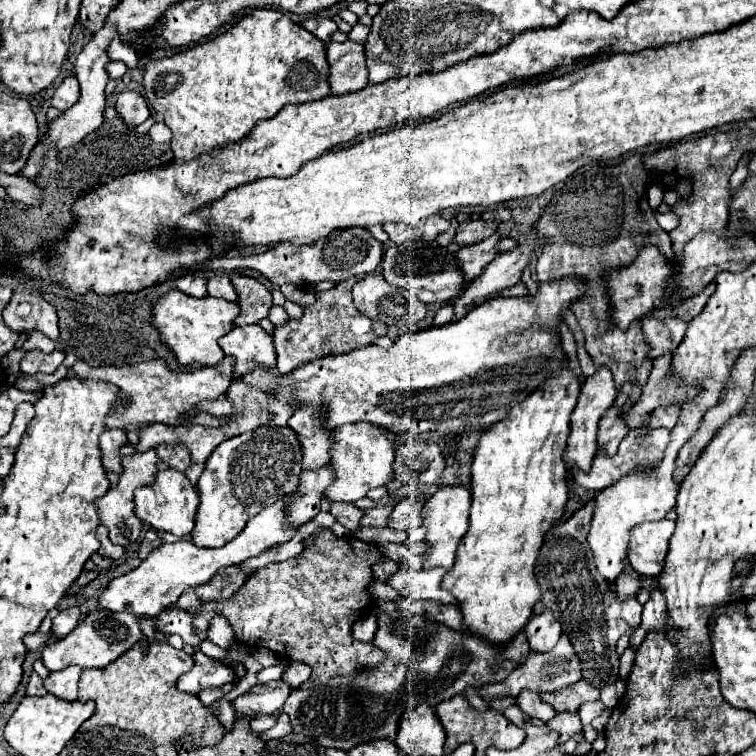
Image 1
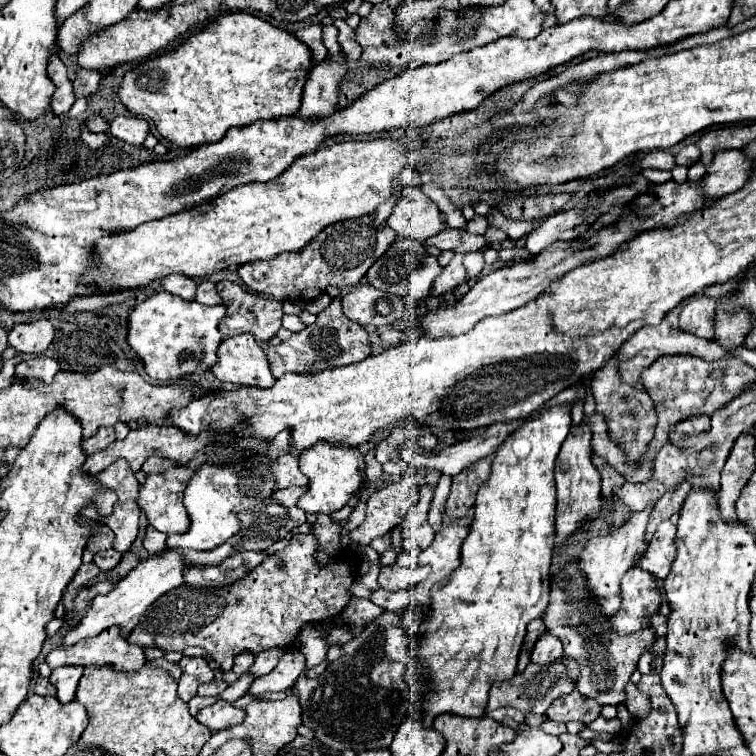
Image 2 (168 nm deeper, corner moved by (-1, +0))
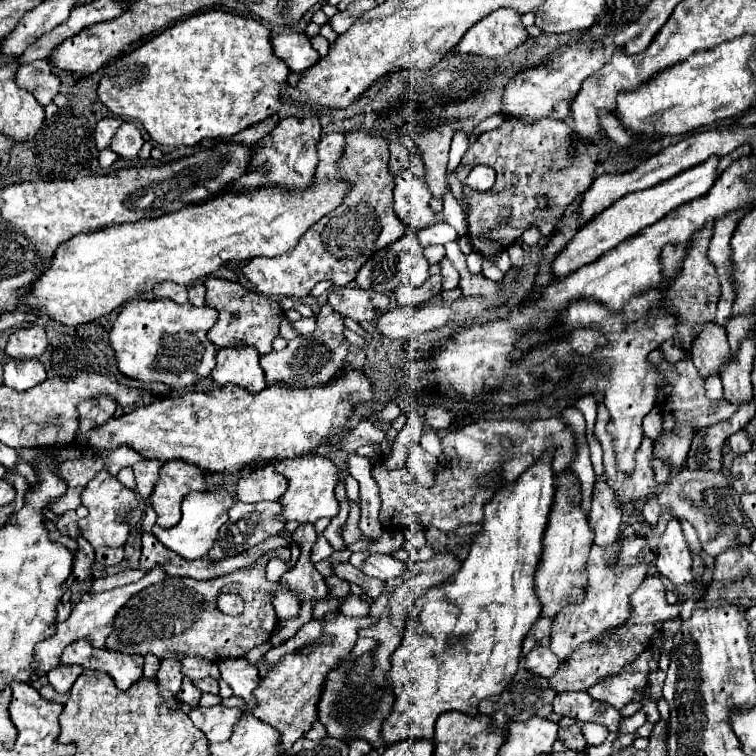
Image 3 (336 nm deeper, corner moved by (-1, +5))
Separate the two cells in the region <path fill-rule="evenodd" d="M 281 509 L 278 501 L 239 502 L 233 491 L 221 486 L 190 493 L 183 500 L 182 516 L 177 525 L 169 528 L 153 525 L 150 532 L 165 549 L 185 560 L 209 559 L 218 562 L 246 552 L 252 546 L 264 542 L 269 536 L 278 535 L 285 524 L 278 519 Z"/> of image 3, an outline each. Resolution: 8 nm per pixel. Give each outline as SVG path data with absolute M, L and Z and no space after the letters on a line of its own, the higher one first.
M225 487L208 489L208 491L196 491L190 493L182 503L182 516L179 523L173 527L162 528L161 525L153 525L151 534L157 538L165 549L171 550L185 560L206 559L207 552L215 543L220 526L228 519L229 507L238 502L233 491Z
M278 501L236 502L236 504L229 507L228 519L226 519L223 526L220 526L215 543L207 552L206 559L218 562L225 558L238 556L252 546L257 546L257 544L264 542L269 536L278 535L278 532L282 531L285 524L278 519L278 513L281 509L282 506Z

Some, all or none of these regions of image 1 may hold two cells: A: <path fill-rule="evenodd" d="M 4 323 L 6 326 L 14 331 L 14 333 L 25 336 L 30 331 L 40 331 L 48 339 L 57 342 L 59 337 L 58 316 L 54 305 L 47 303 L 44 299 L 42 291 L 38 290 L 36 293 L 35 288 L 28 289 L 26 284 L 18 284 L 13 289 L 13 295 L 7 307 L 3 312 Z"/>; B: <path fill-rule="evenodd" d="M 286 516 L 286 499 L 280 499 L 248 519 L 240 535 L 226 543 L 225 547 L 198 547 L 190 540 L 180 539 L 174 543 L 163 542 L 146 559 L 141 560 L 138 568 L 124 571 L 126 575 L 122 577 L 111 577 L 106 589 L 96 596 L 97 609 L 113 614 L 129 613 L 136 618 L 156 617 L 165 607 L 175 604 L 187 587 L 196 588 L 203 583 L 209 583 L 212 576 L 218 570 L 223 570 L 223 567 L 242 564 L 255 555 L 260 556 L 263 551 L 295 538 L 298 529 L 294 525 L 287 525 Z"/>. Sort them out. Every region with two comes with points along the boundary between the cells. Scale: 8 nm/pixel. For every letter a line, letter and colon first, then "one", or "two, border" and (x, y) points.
A: one
B: one

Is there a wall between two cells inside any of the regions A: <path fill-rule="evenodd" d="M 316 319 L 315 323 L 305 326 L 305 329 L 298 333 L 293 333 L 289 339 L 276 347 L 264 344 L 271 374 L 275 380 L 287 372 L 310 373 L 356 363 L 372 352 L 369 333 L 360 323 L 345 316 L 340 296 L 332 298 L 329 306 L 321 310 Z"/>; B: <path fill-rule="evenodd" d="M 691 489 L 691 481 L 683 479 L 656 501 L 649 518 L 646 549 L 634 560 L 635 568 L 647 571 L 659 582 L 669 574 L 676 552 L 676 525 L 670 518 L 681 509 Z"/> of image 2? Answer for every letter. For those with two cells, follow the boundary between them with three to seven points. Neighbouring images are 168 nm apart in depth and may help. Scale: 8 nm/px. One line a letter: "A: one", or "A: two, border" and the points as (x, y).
A: one
B: two, border (669, 520), (663, 520), (656, 527), (648, 544)

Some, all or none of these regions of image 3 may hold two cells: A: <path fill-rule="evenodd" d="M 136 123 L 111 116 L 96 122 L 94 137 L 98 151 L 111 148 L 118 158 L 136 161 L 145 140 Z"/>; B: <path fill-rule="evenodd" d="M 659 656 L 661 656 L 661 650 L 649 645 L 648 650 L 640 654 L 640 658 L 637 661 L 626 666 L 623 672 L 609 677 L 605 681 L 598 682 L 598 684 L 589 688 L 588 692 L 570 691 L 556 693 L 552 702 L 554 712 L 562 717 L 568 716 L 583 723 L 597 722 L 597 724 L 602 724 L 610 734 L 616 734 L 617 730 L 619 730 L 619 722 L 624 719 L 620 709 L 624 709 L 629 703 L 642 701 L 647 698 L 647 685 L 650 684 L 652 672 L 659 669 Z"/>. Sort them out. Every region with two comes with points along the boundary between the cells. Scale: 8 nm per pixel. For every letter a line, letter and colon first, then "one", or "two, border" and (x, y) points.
A: two, border (125, 120), (112, 136), (109, 147)
B: two, border (587, 693), (603, 701), (619, 709)

